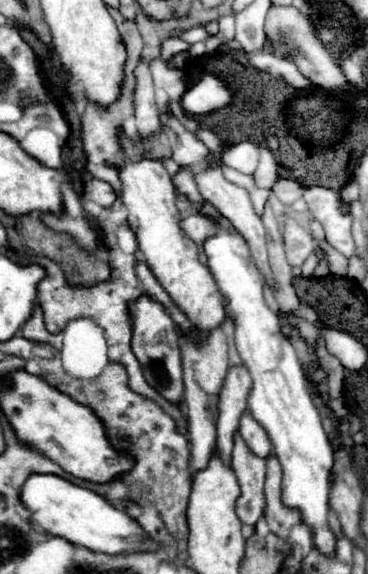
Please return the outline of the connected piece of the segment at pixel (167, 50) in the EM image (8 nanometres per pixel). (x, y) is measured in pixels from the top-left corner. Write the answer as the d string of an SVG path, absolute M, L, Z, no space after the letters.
M167 39L167 41L163 41L163 47L161 47L161 59L167 61L167 59L171 59L175 53L179 53L179 51L189 51L189 49L191 49L191 45L185 43L183 39Z

